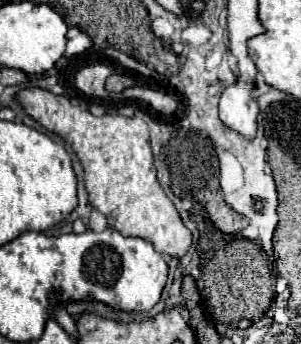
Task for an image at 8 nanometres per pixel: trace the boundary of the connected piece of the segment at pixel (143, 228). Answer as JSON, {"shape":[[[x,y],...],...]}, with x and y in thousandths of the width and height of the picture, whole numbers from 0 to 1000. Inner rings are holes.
{"shape":[[[143,256],[70,262],[56,273],[56,297],[150,378],[196,390],[262,453],[282,488],[296,587],[355,628],[369,663],[409,686],[455,686],[502,703],[548,744],[595,756],[621,738],[635,715],[635,674],[522,529],[495,419],[495,366],[468,343],[415,343],[395,331],[309,337],[296,320]]]}

